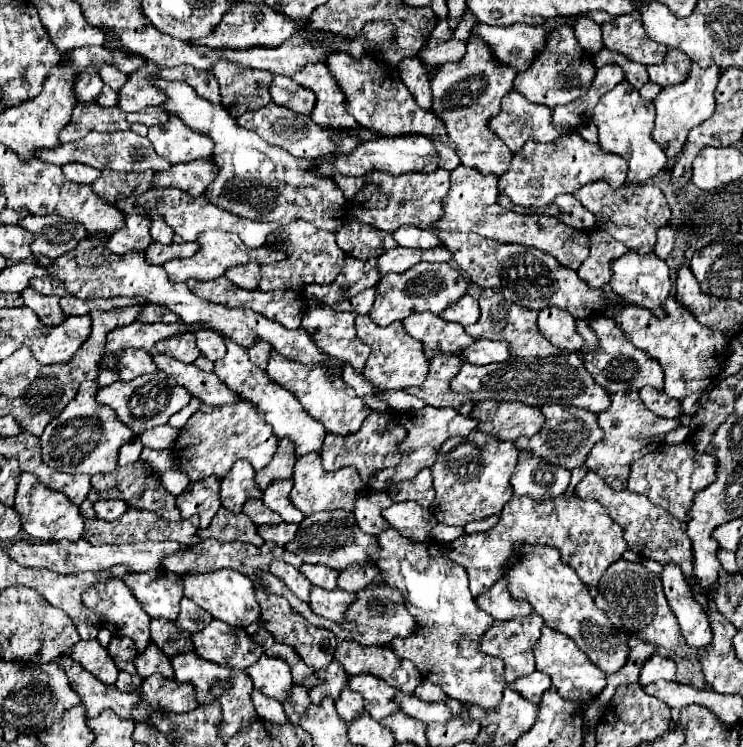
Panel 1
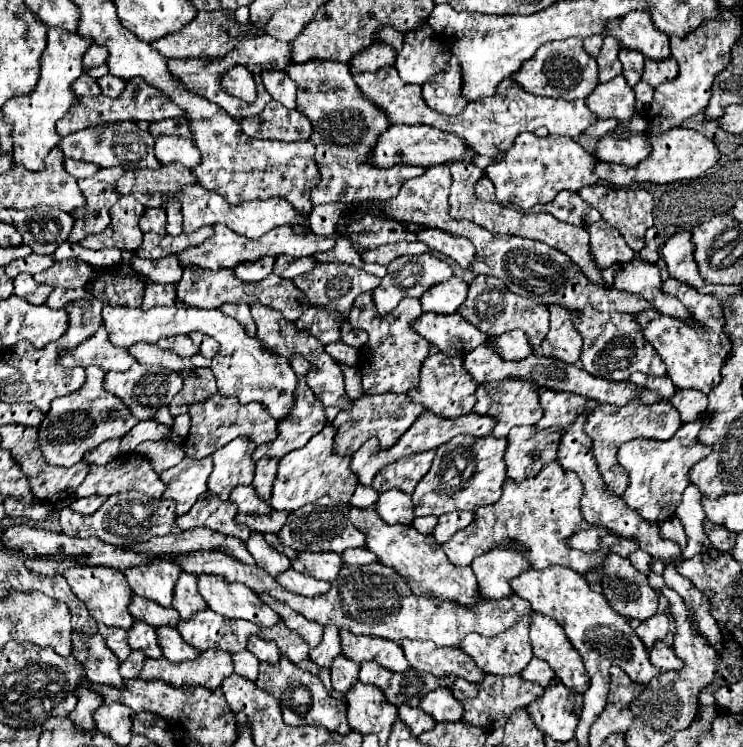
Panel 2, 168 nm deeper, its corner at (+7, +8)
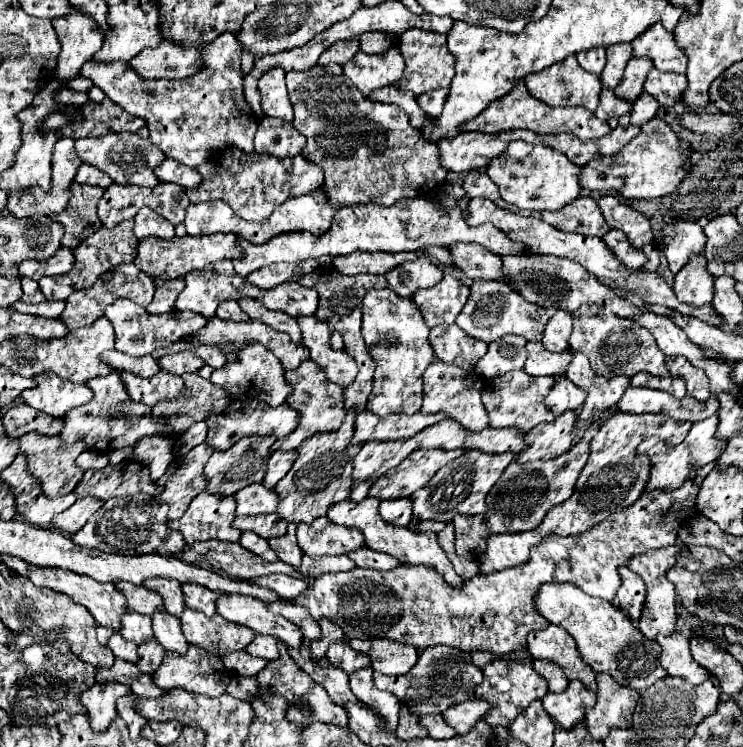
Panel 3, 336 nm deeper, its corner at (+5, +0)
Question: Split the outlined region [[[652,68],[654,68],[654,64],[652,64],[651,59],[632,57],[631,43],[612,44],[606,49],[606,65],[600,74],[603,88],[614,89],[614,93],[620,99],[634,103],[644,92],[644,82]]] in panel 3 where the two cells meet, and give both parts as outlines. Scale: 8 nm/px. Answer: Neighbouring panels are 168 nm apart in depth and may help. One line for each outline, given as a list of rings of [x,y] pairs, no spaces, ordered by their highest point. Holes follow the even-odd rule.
[[[617,43],[607,47],[605,69],[600,74],[603,88],[616,88],[621,82],[625,65],[630,58],[632,58],[631,43]]]
[[[632,57],[625,65],[621,82],[614,89],[616,96],[634,103],[644,92],[644,82],[654,68],[651,59]]]

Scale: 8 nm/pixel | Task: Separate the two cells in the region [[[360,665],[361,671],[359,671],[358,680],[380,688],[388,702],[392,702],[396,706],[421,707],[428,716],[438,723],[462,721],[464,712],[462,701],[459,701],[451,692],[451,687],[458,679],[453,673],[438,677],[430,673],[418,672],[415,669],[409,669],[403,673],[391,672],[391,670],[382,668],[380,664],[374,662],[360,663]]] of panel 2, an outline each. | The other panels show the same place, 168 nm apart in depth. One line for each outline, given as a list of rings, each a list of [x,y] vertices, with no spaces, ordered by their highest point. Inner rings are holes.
[[[374,662],[360,663],[360,665],[358,680],[380,688],[388,702],[396,706],[420,707],[421,700],[428,695],[428,692],[439,687],[451,689],[458,679],[453,673],[438,677],[415,669],[403,673],[391,672]]]
[[[439,687],[421,700],[421,709],[438,723],[454,723],[462,721],[463,704],[450,688]]]

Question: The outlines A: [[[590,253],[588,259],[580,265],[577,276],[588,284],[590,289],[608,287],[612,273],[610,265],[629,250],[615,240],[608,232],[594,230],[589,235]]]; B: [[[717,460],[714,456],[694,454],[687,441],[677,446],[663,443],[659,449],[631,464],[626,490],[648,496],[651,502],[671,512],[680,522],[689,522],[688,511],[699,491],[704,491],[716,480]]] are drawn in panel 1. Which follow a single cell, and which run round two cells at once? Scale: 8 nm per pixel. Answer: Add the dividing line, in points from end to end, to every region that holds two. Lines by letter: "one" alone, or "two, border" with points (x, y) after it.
A: one
B: one

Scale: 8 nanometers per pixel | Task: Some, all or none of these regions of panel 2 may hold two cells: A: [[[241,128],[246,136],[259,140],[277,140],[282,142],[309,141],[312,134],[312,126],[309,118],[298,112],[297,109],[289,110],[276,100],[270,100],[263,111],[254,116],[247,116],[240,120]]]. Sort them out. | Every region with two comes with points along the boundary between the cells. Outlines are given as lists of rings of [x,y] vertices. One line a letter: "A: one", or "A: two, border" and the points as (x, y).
A: one

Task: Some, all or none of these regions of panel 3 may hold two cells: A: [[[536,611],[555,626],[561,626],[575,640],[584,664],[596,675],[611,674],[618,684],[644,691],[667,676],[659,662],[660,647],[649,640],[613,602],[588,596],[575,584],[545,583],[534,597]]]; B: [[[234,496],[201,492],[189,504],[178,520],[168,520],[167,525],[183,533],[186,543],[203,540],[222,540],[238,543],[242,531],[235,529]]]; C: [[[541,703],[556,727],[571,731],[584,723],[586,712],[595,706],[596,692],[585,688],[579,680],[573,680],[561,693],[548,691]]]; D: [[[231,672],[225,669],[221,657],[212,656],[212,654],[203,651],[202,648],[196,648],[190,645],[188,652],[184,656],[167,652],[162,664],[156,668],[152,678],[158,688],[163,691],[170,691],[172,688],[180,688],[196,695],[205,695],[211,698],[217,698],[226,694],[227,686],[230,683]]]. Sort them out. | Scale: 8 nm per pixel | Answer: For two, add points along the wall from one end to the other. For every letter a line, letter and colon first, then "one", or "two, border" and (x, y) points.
A: one
B: one
C: one
D: one

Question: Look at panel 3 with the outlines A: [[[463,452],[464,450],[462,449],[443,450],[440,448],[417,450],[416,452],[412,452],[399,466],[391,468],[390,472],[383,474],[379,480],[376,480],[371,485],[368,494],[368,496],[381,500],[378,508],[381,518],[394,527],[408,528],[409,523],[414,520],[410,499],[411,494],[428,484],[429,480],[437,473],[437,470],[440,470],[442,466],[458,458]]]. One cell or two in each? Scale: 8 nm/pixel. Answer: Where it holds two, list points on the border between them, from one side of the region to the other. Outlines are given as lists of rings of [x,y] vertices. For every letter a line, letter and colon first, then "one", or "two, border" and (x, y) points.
A: two, border (409, 498), (399, 497), (381, 500)

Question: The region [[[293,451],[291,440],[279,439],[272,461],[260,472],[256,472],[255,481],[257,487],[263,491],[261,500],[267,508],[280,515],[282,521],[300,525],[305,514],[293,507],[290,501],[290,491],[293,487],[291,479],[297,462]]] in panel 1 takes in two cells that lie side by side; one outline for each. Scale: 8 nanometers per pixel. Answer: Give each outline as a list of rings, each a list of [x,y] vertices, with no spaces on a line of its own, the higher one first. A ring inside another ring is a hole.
[[[279,439],[272,461],[255,474],[256,485],[261,491],[266,490],[268,485],[277,482],[277,480],[292,479],[295,462],[297,462],[294,459],[293,451],[291,440]]]
[[[291,479],[277,480],[277,482],[268,485],[266,490],[263,490],[261,500],[272,512],[280,515],[282,521],[300,525],[305,518],[305,514],[293,507],[292,501],[290,501],[292,487],[293,482]]]

